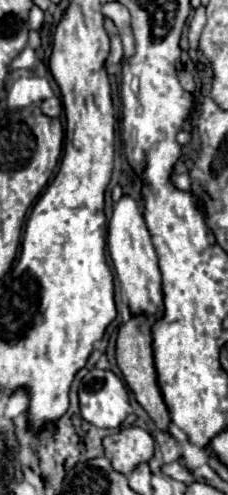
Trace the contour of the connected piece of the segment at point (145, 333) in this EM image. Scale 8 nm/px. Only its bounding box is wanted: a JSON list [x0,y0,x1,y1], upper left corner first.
[117,316,171,432]

